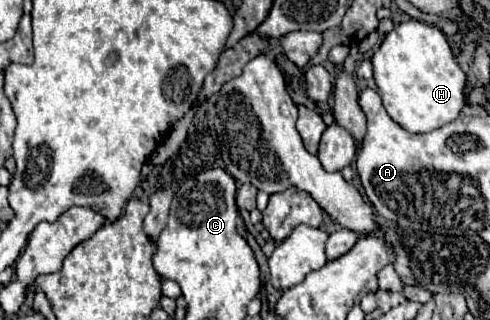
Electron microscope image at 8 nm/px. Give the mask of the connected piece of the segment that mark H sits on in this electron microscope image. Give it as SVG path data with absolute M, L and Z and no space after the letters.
M408 20L408 22L396 24L392 28L392 32L382 40L380 48L374 52L372 66L374 66L376 88L378 88L378 94L382 96L388 116L408 132L424 134L424 132L436 130L436 128L452 122L466 104L466 100L464 100L466 76L460 70L460 66L456 64L446 36L436 26L428 26L418 20Z

